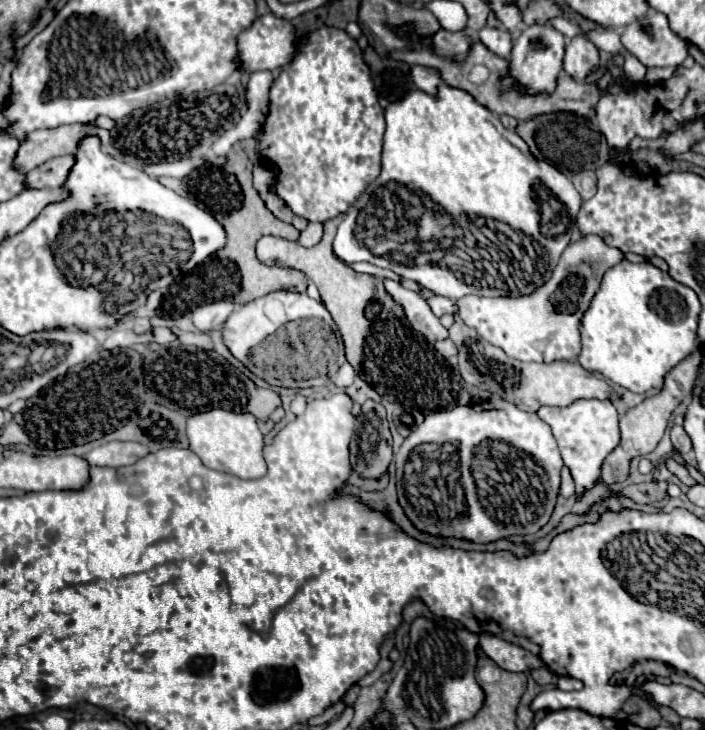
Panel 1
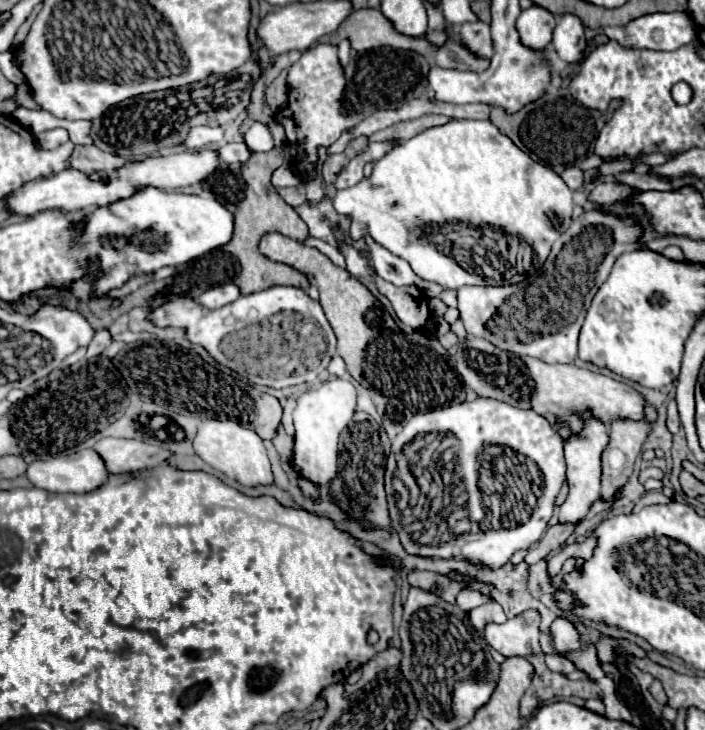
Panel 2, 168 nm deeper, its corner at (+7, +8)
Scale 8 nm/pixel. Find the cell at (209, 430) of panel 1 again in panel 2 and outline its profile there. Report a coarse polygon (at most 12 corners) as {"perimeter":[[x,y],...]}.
{"perimeter":[[206,420],[196,454],[242,486],[274,474],[256,432],[234,420]]}

